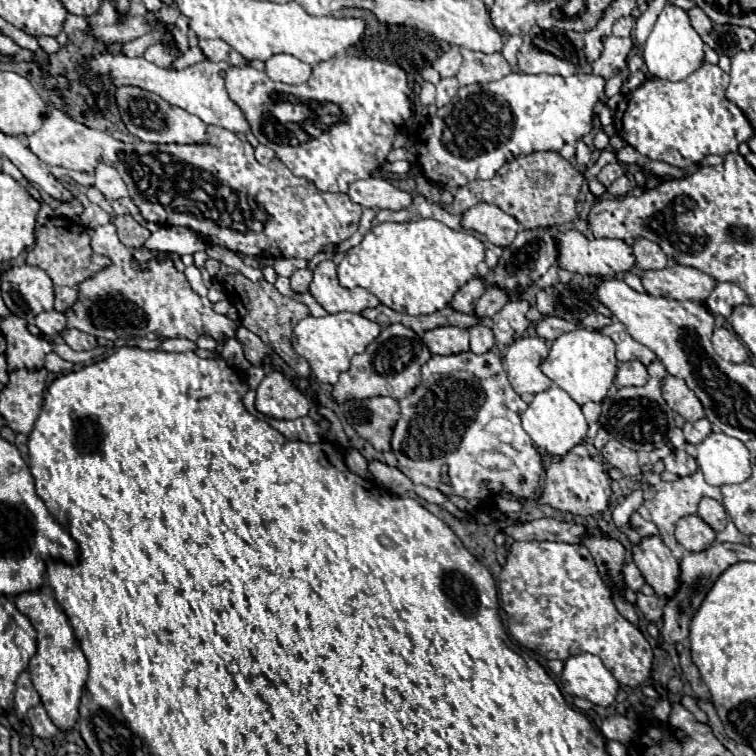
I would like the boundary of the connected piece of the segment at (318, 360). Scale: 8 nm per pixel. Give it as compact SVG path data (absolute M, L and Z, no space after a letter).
M339 312L339 314L327 314L323 318L305 316L293 330L293 348L299 356L303 356L309 362L319 382L337 384L339 374L349 368L351 358L355 354L365 352L365 348L379 336L379 332L381 326L361 314Z

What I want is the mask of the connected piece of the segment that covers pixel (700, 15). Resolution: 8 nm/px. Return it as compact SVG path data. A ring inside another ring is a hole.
M693 6L691 10L687 10L687 14L689 14L689 20L691 20L691 26L693 26L701 36L711 30L711 20L707 18L707 14L705 14L701 8Z

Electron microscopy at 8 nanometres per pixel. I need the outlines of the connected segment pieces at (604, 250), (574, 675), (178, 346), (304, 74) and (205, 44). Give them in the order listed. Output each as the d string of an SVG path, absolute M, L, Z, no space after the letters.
M567 230L555 236L559 244L559 266L577 272L583 276L599 276L599 278L615 278L619 274L631 272L635 268L633 248L623 240L609 240L609 238L587 238L577 230Z
M579 654L567 658L561 682L567 694L585 698L603 708L611 706L619 692L619 682L593 654Z
M173 338L173 340L163 340L163 344L159 346L159 350L165 350L165 352L187 352L187 350L195 350L197 344L191 342L191 340L185 340L185 338Z
M277 54L265 62L265 74L277 82L305 84L305 80L309 80L311 76L311 66L297 60L295 56Z
M199 40L199 48L211 62L221 62L231 52L231 46L223 40Z

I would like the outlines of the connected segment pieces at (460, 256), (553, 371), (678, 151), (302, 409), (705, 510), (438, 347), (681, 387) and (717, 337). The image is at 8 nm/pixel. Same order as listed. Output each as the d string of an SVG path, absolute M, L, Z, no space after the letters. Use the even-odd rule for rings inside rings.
M429 218L429 220L417 220L417 222L405 222L405 224L383 222L373 226L365 234L361 244L347 250L343 262L337 266L337 276L343 288L361 286L369 290L371 294L375 294L379 302L389 306L391 310L419 316L419 314L433 314L435 310L449 306L455 292L463 284L467 284L473 276L477 276L477 266L479 262L483 262L483 258L485 258L485 246L479 238L467 232L451 230L439 220Z
M579 328L579 330L559 336L553 342L549 356L541 364L541 372L549 380L553 380L559 388L563 388L579 406L583 406L587 402L603 402L617 374L615 364L617 360L615 360L613 340L607 336L601 336L595 330Z
M703 62L699 70L695 70L691 76L679 82L649 76L643 86L639 86L635 92L625 94L619 102L613 116L615 132L643 156L651 160L663 160L675 168L689 168L691 164L703 160L707 154L725 156L727 152L737 152L737 146L755 136L755 130L747 116L741 112L741 108L737 108L733 102L725 98L723 78L725 72L709 62Z
M271 370L257 388L255 408L271 418L297 420L309 414L311 400L289 376L279 370Z
M703 498L699 502L699 510L697 514L715 530L715 532L721 532L727 524L727 512L723 508L723 504L719 504L717 500L713 498Z
M441 326L425 332L423 342L431 354L459 354L469 350L469 332L457 326Z
M667 376L667 380L663 380L663 398L669 404L669 408L677 414L681 414L685 420L695 422L705 418L705 410L703 404L697 400L695 392L689 390L689 386L685 384L685 380L675 378L675 376Z
M717 326L713 330L713 348L715 352L723 358L723 360L729 360L729 362L735 362L735 364L741 364L749 358L749 352L745 350L745 346L741 344L739 336L725 328L725 326Z

